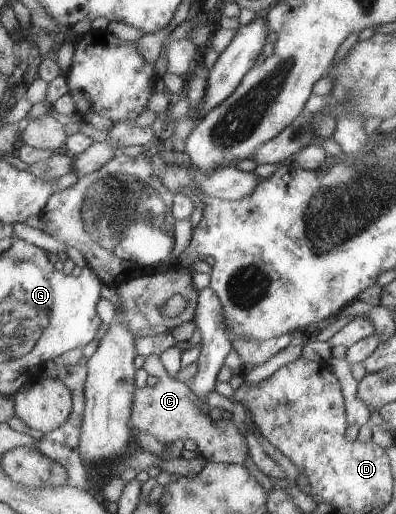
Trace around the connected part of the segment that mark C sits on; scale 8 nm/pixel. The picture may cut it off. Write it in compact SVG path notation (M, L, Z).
M161 356L147 357L144 369L159 381L155 386L138 388L133 403L132 426L159 439L163 444L174 445L176 441L192 439L197 444L199 456L209 462L244 465L248 461L249 445L233 419L212 421L206 404L192 391L188 382L177 381L165 369Z

